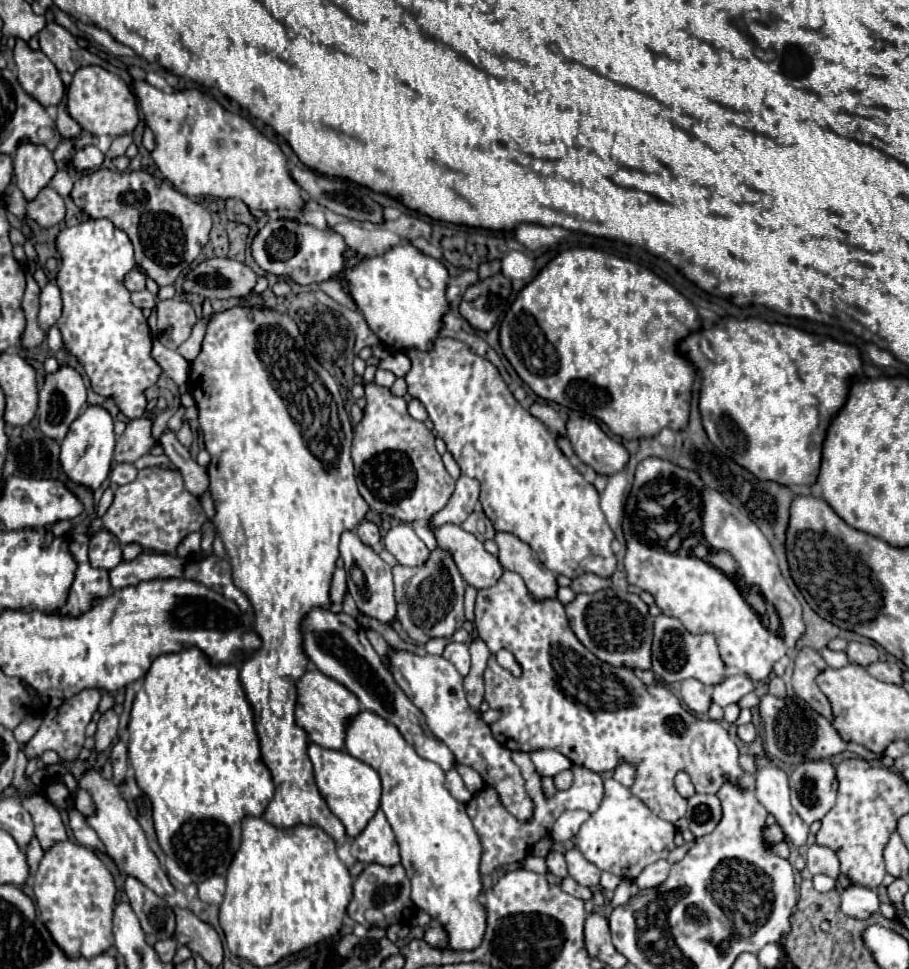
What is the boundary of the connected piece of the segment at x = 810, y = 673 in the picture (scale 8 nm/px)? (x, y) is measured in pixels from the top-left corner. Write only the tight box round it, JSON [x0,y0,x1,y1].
[792,648,832,720]

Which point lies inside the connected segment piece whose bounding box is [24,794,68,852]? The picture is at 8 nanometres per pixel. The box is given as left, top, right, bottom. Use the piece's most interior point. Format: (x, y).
(50, 829)

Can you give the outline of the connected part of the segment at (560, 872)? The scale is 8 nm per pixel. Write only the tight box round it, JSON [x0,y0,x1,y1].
[546,850,568,878]

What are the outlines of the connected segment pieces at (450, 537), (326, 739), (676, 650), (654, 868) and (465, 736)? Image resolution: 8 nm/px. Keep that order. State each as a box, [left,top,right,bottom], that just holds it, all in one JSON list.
[[432,524,504,590],[296,670,360,750],[652,614,724,684],[636,860,670,890],[390,648,532,820]]

